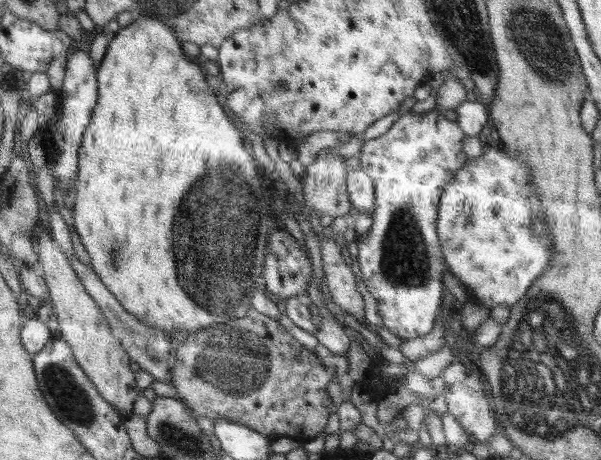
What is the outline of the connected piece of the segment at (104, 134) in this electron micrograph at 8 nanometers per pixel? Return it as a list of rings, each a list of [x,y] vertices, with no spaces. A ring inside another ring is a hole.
[[[134,17],[134,21],[111,35],[107,52],[97,69],[97,103],[91,113],[91,120],[85,128],[78,148],[78,174],[74,180],[73,211],[74,228],[91,258],[91,266],[99,280],[110,290],[120,306],[133,314],[149,328],[159,328],[167,334],[188,332],[192,334],[201,328],[213,326],[233,318],[241,318],[251,307],[252,297],[262,282],[262,272],[266,253],[265,238],[271,226],[271,214],[261,194],[260,169],[253,161],[252,152],[245,141],[241,129],[231,121],[217,101],[214,85],[199,64],[189,62],[179,44],[175,32],[169,24],[147,18]]]

